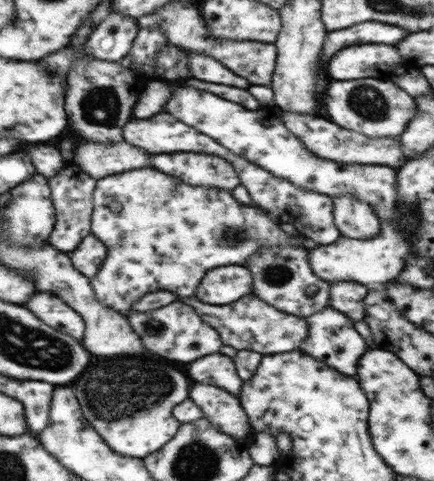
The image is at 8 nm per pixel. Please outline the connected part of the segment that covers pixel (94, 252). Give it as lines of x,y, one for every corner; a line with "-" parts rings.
90,233
67,255
71,258
74,268
91,280
93,276
96,276
98,269
106,258
107,248
99,238

